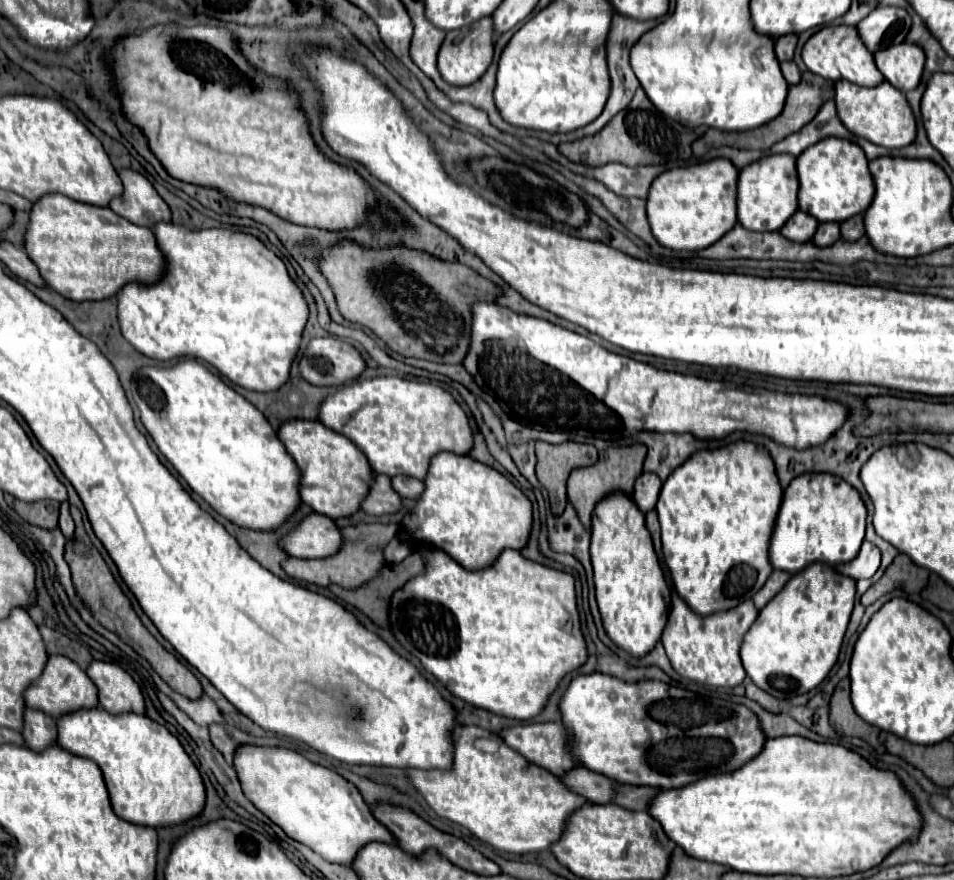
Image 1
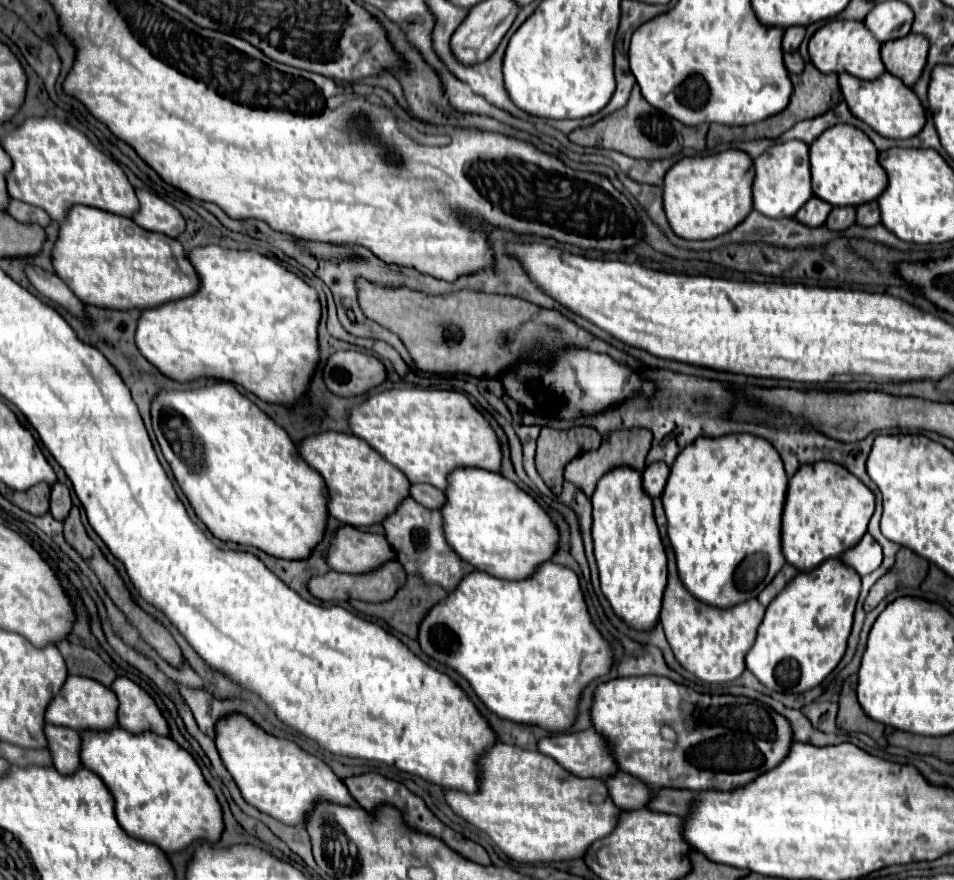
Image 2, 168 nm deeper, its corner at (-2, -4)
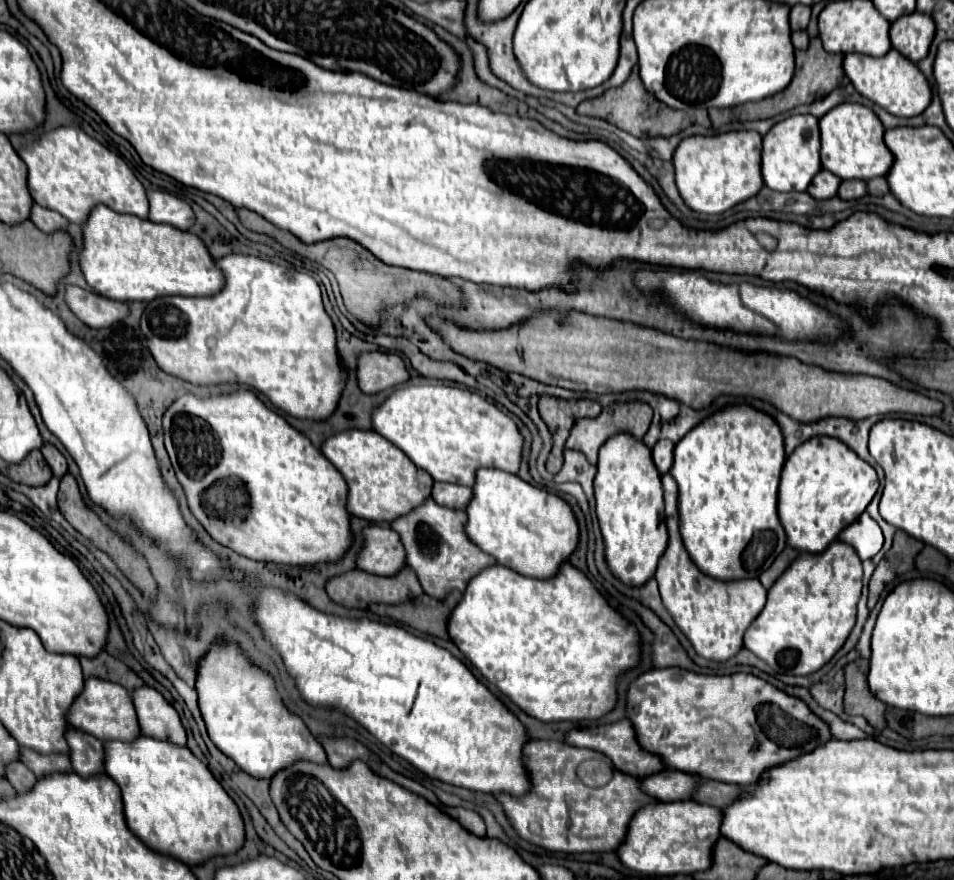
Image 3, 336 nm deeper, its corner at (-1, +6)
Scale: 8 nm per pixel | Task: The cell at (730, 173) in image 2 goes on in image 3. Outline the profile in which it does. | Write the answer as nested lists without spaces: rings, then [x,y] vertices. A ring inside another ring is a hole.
[[[752,130],[684,138],[672,158],[676,168],[676,184],[684,202],[696,212],[720,214],[738,202],[756,196],[762,188],[762,172],[758,162],[760,152],[762,136]]]

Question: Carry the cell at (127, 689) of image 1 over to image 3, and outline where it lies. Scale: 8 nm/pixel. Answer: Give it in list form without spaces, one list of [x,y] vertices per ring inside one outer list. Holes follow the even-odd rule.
[[[142,686],[134,690],[132,700],[144,736],[186,746],[186,730],[180,722],[180,716],[160,692],[150,686]]]

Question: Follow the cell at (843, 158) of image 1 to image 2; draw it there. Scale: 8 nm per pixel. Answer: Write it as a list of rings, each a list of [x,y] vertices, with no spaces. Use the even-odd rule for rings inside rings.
[[[837,124],[835,128],[823,132],[823,136],[809,146],[809,162],[813,196],[825,200],[833,208],[873,202],[887,186],[887,174],[877,162],[877,150],[873,142],[861,130],[847,124]]]

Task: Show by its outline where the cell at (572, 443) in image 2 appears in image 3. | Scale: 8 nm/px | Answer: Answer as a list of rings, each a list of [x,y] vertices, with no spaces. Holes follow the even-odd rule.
[[[540,396],[538,404],[540,416],[548,424],[548,428],[554,434],[554,448],[548,456],[546,468],[548,472],[556,474],[562,466],[562,454],[564,454],[564,444],[570,434],[570,428],[574,426],[576,418],[594,418],[600,414],[602,406],[596,400],[564,400],[564,398],[554,398],[554,396]]]

